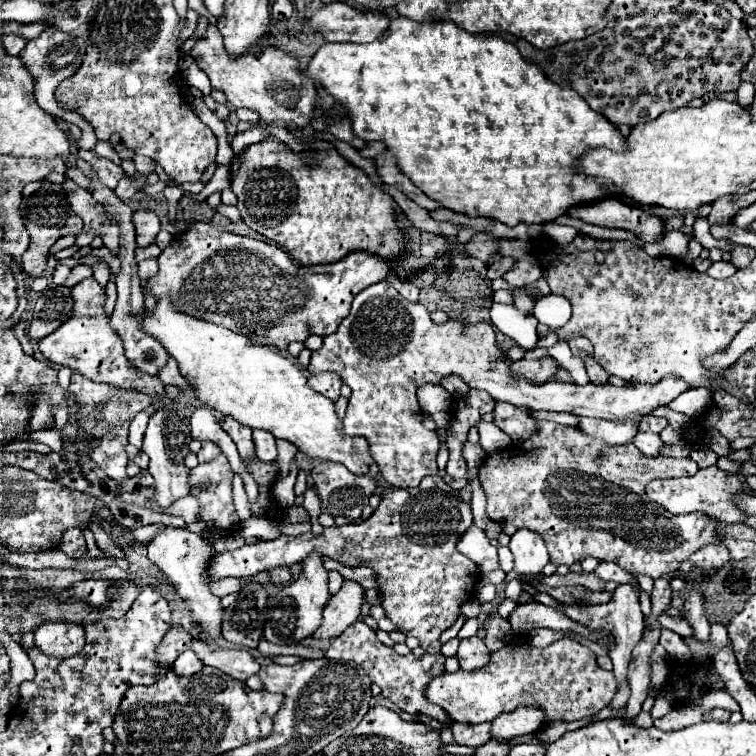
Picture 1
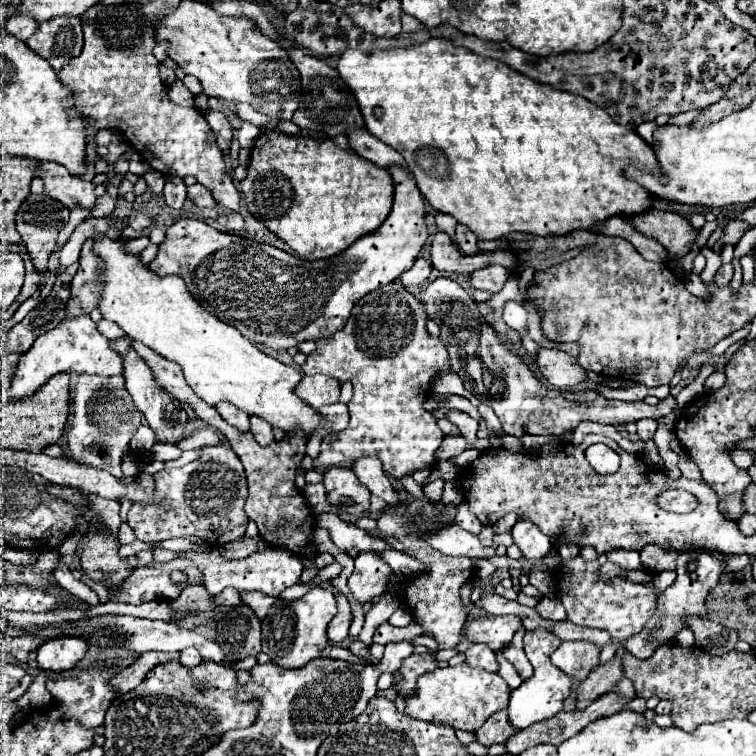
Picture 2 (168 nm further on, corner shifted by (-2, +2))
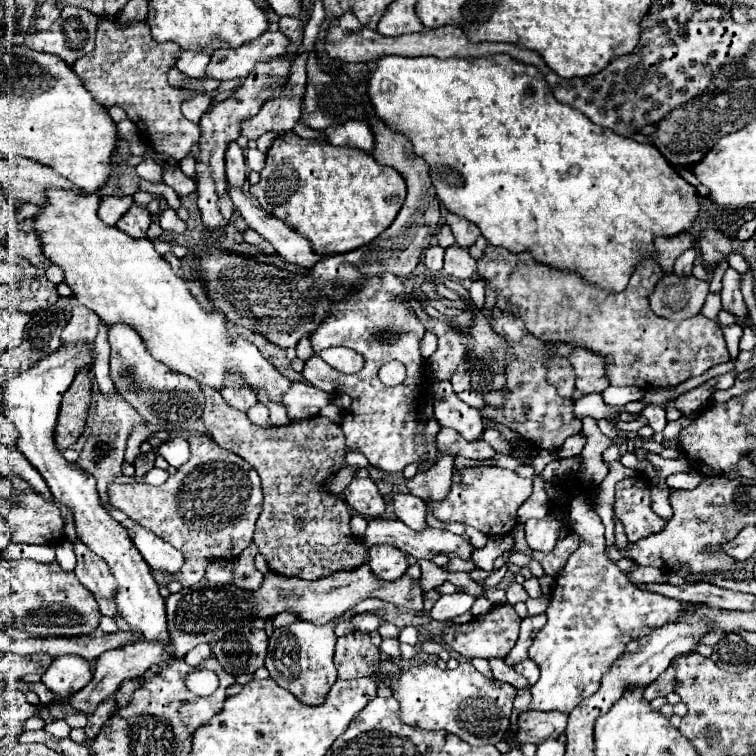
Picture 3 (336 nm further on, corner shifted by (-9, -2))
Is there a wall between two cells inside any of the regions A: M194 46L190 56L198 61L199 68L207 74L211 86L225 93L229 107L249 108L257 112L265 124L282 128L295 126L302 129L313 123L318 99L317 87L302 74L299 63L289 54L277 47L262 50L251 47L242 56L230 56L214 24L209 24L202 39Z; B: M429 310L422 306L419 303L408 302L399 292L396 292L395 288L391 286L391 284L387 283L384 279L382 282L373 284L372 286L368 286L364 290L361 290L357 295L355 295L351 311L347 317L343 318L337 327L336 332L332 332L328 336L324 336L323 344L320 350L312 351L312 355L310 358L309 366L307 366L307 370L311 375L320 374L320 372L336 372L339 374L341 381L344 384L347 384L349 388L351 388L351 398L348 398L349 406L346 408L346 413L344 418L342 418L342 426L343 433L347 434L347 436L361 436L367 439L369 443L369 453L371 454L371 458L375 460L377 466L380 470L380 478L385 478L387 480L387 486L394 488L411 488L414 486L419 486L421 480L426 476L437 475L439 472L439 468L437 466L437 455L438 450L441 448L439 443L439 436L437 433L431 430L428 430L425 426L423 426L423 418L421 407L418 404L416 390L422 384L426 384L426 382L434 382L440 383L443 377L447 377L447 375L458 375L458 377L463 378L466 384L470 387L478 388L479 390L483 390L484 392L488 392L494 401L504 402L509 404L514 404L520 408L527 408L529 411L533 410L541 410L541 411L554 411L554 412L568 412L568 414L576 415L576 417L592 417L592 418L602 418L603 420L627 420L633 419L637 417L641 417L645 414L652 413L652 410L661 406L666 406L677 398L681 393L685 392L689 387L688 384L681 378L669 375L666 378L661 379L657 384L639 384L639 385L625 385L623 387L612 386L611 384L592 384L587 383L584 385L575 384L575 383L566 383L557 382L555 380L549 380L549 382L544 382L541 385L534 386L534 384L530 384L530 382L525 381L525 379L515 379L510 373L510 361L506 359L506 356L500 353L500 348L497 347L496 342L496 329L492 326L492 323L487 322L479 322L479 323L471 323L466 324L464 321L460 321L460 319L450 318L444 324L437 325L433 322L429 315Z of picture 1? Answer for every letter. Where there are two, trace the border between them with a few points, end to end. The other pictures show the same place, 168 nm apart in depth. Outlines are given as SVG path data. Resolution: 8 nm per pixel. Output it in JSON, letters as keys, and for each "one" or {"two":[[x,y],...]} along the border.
{"A":"one","B":"one"}

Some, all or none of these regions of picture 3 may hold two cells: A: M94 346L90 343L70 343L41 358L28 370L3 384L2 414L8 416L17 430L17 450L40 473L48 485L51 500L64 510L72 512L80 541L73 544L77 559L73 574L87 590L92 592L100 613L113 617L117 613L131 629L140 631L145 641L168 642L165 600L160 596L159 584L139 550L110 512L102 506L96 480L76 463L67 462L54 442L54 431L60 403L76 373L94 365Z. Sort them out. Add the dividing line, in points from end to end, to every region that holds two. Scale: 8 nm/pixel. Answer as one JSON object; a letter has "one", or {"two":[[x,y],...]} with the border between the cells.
{"A":{"two":[[80,541],[107,565],[116,583],[116,589],[112,594],[117,612]]}}

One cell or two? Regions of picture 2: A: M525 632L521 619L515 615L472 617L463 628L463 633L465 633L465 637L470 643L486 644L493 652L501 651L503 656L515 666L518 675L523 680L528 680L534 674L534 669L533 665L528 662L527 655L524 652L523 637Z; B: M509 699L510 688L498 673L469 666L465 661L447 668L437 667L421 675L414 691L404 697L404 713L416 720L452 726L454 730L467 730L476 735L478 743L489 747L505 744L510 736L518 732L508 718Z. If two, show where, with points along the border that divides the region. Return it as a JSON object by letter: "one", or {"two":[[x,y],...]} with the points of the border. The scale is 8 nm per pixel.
{"A":{"two":[[522,627],[511,639],[499,650]]},"B":{"two":[[506,709],[503,708],[495,711],[474,733]]}}

